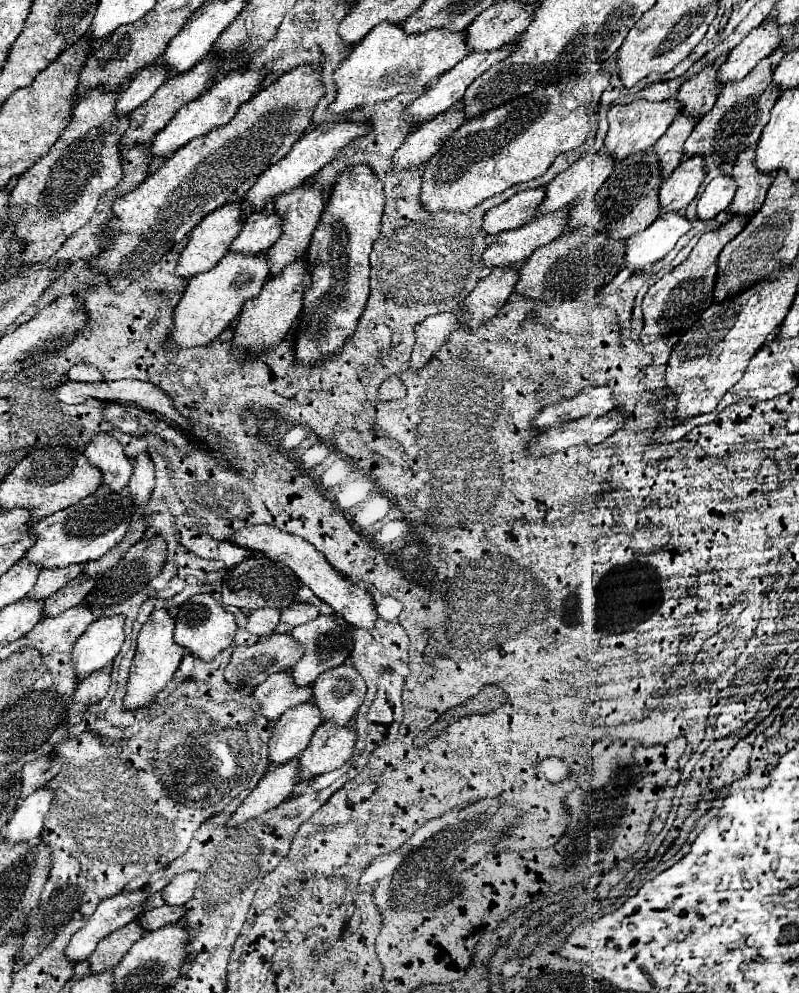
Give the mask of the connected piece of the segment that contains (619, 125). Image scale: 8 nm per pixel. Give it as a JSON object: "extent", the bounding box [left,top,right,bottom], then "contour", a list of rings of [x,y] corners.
{"extent":[604,99,682,161],"contour":[[[634,99],[630,103],[614,105],[608,111],[610,129],[606,135],[604,151],[612,153],[616,157],[616,161],[622,161],[628,155],[632,155],[634,151],[644,151],[644,149],[652,147],[666,133],[666,129],[672,125],[674,117],[680,115],[680,111],[682,111],[682,103],[678,103],[676,99],[666,99],[660,103],[650,103],[648,99]]]}

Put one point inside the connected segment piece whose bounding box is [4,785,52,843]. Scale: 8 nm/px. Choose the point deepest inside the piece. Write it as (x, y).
(26, 823)

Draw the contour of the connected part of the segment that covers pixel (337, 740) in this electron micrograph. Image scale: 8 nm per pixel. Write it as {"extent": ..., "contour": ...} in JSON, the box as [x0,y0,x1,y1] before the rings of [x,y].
{"extent":[300,721,358,779],"contour":[[[324,721],[300,755],[300,779],[322,775],[344,765],[344,761],[354,755],[356,739],[358,733],[352,723],[338,725],[334,721]]]}

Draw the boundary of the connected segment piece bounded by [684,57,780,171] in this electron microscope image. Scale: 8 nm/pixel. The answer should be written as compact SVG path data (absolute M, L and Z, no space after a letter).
M766 57L744 79L724 85L714 109L710 113L706 113L700 119L700 123L694 127L694 131L690 133L690 137L684 145L686 155L688 157L704 155L706 169L714 171L728 159L736 159L746 147L752 147L754 143L758 143L762 129L766 127L766 123L770 119L770 109L774 107L774 103L780 95L780 91L778 91L780 87L774 85L772 71L774 71L774 61L772 61L772 57Z

